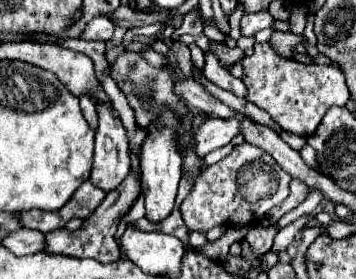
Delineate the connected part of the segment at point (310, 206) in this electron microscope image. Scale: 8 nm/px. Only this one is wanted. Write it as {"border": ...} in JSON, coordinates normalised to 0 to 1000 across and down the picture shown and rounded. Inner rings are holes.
{"border":[[[876,688],[876,695],[865,695],[865,710],[837,738],[837,746],[826,746],[820,760],[809,760],[809,767],[798,767],[798,781],[787,781],[770,810],[775,817],[798,817],[798,810],[809,810],[815,796],[826,796],[826,789],[837,789],[843,774],[860,774],[860,767],[871,767],[893,731],[904,724],[904,695],[893,695],[893,688]]]}

